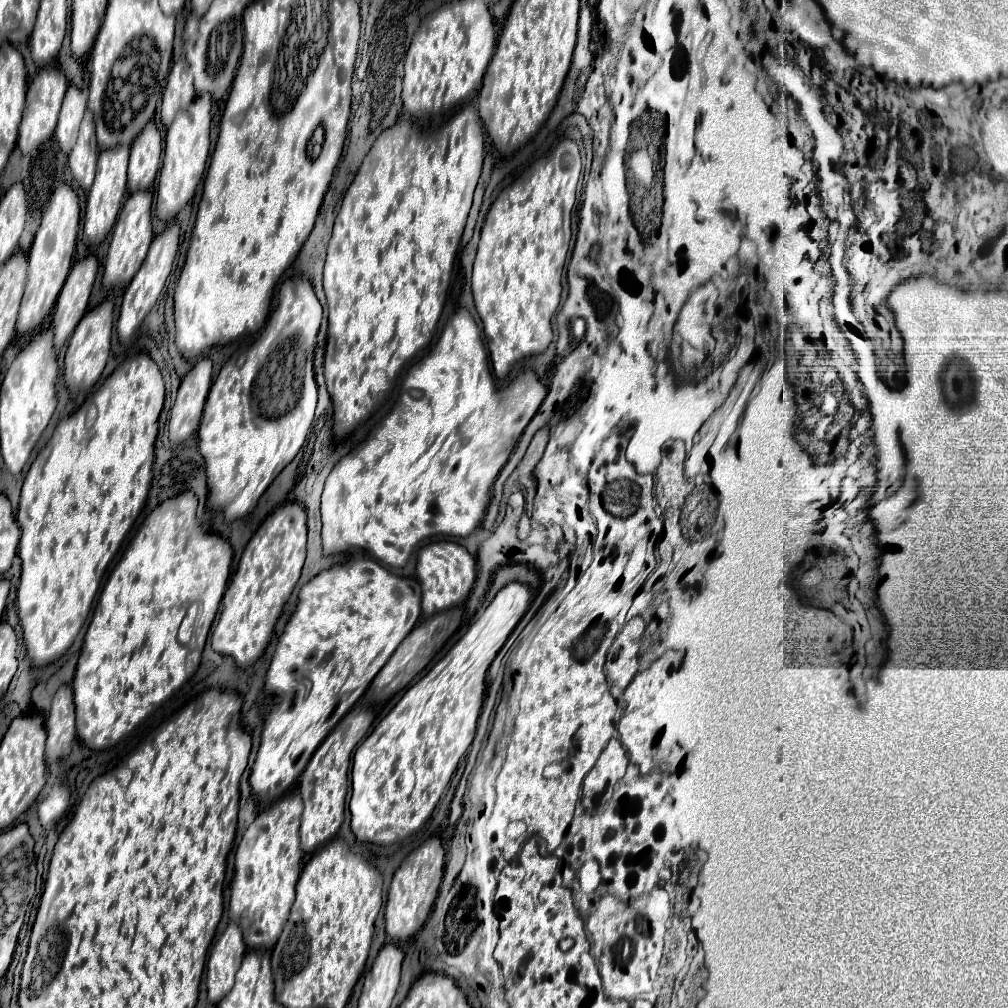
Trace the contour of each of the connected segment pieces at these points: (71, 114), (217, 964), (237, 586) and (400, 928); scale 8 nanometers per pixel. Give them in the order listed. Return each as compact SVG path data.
M70 85L68 95L64 97L64 103L60 109L60 119L58 119L56 133L54 133L54 137L58 139L58 145L64 153L70 153L70 149L76 143L78 127L80 127L84 111L86 111L86 95L78 87Z
M230 921L220 939L212 945L206 961L206 985L208 1001L216 1005L234 985L234 975L240 969L246 945L238 923Z
M298 503L276 507L248 541L238 571L224 597L220 621L212 633L212 647L234 657L238 667L250 667L266 649L284 603L300 577L306 559L306 511Z
M430 837L424 841L418 849L414 849L396 869L390 889L388 889L388 901L384 909L384 919L386 919L386 933L394 939L408 939L412 937L426 921L434 899L438 895L438 887L442 881L444 873L444 859L446 851L440 843L438 837Z

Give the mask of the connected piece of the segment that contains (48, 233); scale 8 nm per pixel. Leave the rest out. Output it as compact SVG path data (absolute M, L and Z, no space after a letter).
M62 183L50 195L50 201L42 213L40 227L34 235L34 241L32 241L32 247L28 253L30 267L28 267L26 293L24 293L20 313L18 313L18 323L16 323L18 335L26 335L28 331L34 331L44 321L44 317L52 311L52 307L58 299L58 293L60 293L60 289L68 277L68 271L72 267L78 225L80 225L78 195L74 193L74 189L70 185Z

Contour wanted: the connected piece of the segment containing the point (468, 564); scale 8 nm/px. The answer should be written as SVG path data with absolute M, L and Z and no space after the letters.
M436 541L418 551L416 575L422 587L422 617L430 617L442 609L448 609L450 605L466 601L476 579L476 561L462 545L452 541Z

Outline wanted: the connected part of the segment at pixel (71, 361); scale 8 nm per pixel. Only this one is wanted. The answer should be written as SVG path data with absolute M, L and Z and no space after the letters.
M106 297L98 307L90 309L84 315L84 319L78 323L78 327L68 343L68 351L66 351L66 359L64 359L64 381L74 393L92 389L96 385L96 381L100 379L100 375L106 367L108 355L110 355L112 323L114 323L114 303L110 297Z

